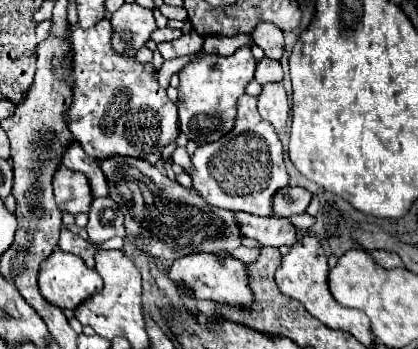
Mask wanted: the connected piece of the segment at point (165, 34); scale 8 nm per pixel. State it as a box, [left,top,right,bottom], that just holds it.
[152,28,182,42]

